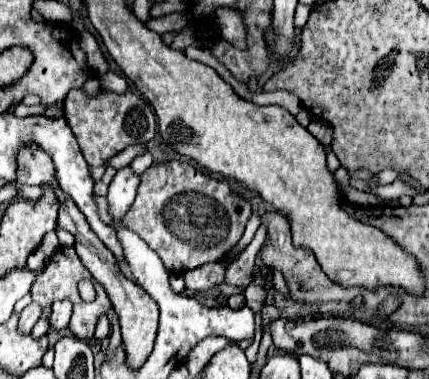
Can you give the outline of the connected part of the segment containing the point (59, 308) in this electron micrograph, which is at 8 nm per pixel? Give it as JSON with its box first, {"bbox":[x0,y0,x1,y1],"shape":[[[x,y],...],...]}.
{"bbox":[48,301,72,331],"shape":[[[56,301],[52,305],[52,313],[48,317],[50,329],[52,331],[66,329],[68,327],[68,321],[70,321],[70,315],[72,315],[72,303],[70,301]]]}

